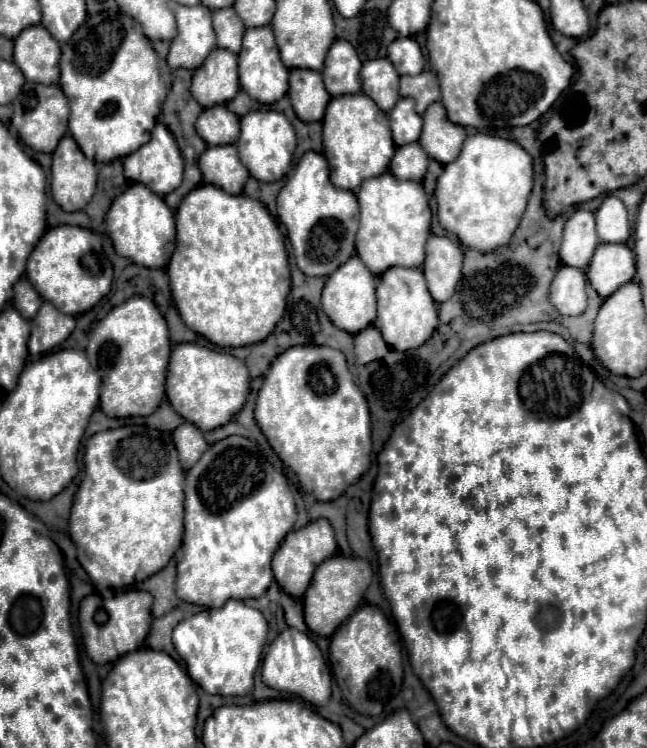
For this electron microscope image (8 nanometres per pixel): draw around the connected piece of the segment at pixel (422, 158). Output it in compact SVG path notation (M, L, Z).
M408 143L404 147L398 147L392 163L390 163L390 171L398 177L398 179L412 179L412 181L422 181L426 169L428 169L428 155L424 153L424 149L418 143Z

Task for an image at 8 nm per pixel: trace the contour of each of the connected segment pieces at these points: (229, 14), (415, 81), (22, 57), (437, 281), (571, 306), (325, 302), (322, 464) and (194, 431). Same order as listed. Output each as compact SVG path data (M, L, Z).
M232 7L214 11L212 13L212 25L216 31L218 47L228 49L232 53L238 53L242 47L242 35L244 35L246 27L240 21L240 17L236 15L236 11L232 11Z
M422 71L420 75L400 77L400 95L410 97L416 103L416 113L422 115L430 103L440 101L438 77L434 71Z
M42 25L26 27L14 39L14 63L20 67L20 71L24 71L26 81L44 85L58 83L58 61L60 47Z
M430 235L426 243L426 261L424 261L424 277L428 281L428 289L434 301L448 301L454 293L456 283L462 273L462 249L458 241L450 237Z
M562 265L550 285L550 303L562 315L580 315L586 309L586 275L584 275L584 271Z
M352 255L348 263L340 265L326 281L322 291L322 309L328 315L328 319L342 331L348 331L356 335L364 327L372 325L376 319L376 277L364 267L358 255Z
M290 347L280 353L260 387L256 397L254 417L276 455L288 469L298 475L298 481L306 493L312 493L318 501L338 499L348 485L352 485L370 467L372 431L368 403L360 387L352 381L342 351L332 347Z
M182 423L178 429L174 429L172 439L180 453L180 465L184 471L188 471L200 459L200 455L208 449L208 443L202 431L194 427L192 423Z

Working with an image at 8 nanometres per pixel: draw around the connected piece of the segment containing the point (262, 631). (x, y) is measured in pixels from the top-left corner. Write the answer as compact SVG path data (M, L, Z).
M230 599L220 609L204 609L182 619L172 633L174 647L186 661L188 675L212 695L246 695L252 689L266 637L268 623L264 615L236 599Z

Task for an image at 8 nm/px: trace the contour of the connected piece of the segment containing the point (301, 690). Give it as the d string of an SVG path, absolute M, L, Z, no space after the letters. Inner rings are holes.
M286 627L268 647L264 661L262 661L262 681L276 689L286 691L302 697L304 701L310 701L312 705L326 705L330 699L330 671L326 667L326 661L316 647L316 643L302 631L294 627Z

